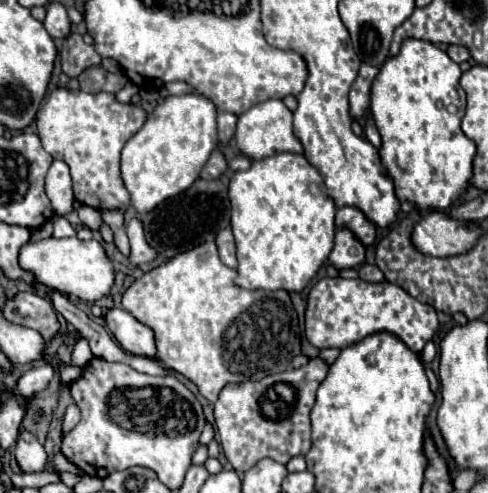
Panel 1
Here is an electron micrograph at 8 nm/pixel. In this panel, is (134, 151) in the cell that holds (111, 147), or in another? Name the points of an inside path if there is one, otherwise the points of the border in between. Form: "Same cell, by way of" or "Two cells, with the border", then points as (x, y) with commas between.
Two cells, with the border (131, 209), (131, 198), (121, 175), (121, 153), (126, 142), (141, 130), (148, 115)

